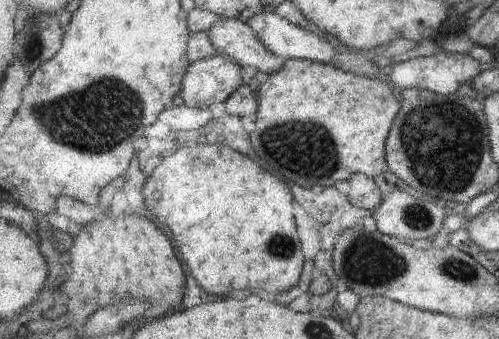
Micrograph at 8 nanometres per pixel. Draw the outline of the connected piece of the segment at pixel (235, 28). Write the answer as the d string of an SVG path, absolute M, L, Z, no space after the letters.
M221 18L208 35L218 54L232 57L242 67L252 66L270 74L280 71L286 62L262 43L249 23L236 18Z

